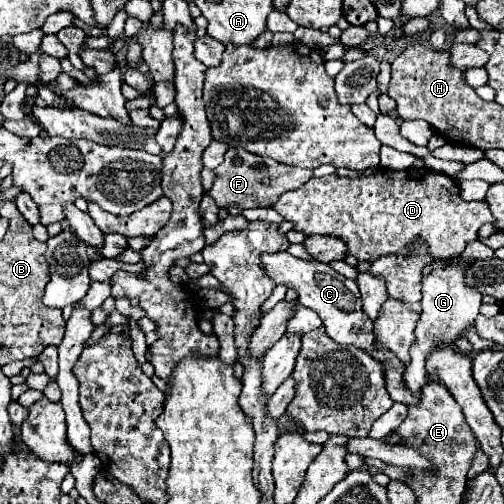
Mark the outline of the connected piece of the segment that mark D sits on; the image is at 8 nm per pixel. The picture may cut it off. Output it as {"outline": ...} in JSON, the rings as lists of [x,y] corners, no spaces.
{"outline":[[[377,168],[369,176],[357,176],[357,178],[339,178],[337,174],[323,176],[323,178],[311,178],[305,182],[299,190],[287,190],[283,192],[273,210],[277,210],[285,220],[293,222],[293,230],[303,232],[305,236],[321,234],[321,236],[339,236],[345,244],[351,256],[357,260],[373,262],[375,258],[381,258],[383,254],[397,254],[403,250],[403,246],[411,246],[415,238],[423,238],[427,242],[427,252],[435,260],[451,260],[457,258],[467,242],[477,238],[477,230],[483,224],[495,224],[495,216],[491,214],[485,200],[467,202],[459,194],[459,184],[441,172],[435,172],[431,168],[411,168],[411,170],[383,170]]]}

